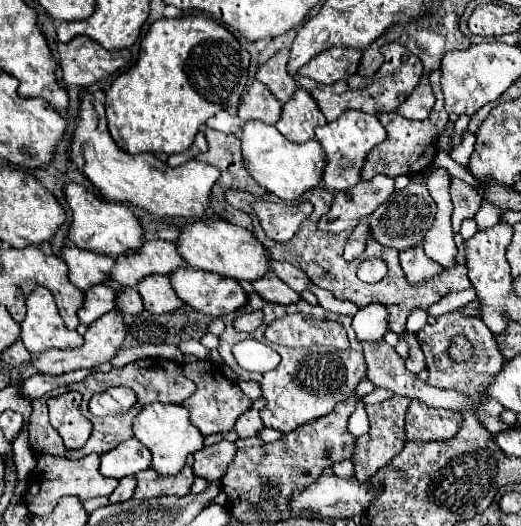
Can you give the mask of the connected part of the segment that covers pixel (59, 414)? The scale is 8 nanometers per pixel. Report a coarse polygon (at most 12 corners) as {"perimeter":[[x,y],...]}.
{"perimeter":[[77,391],[47,401],[49,421],[65,439],[69,427],[91,425]]}

